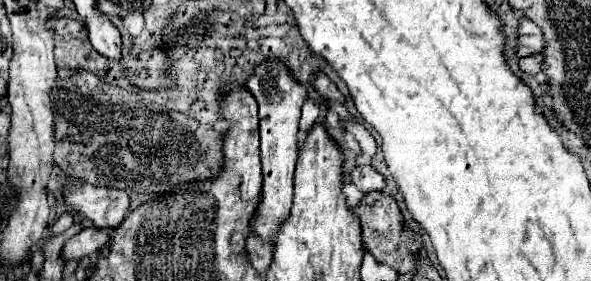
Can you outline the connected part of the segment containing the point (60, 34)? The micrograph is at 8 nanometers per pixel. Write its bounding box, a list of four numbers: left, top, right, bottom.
[48,17,108,77]

